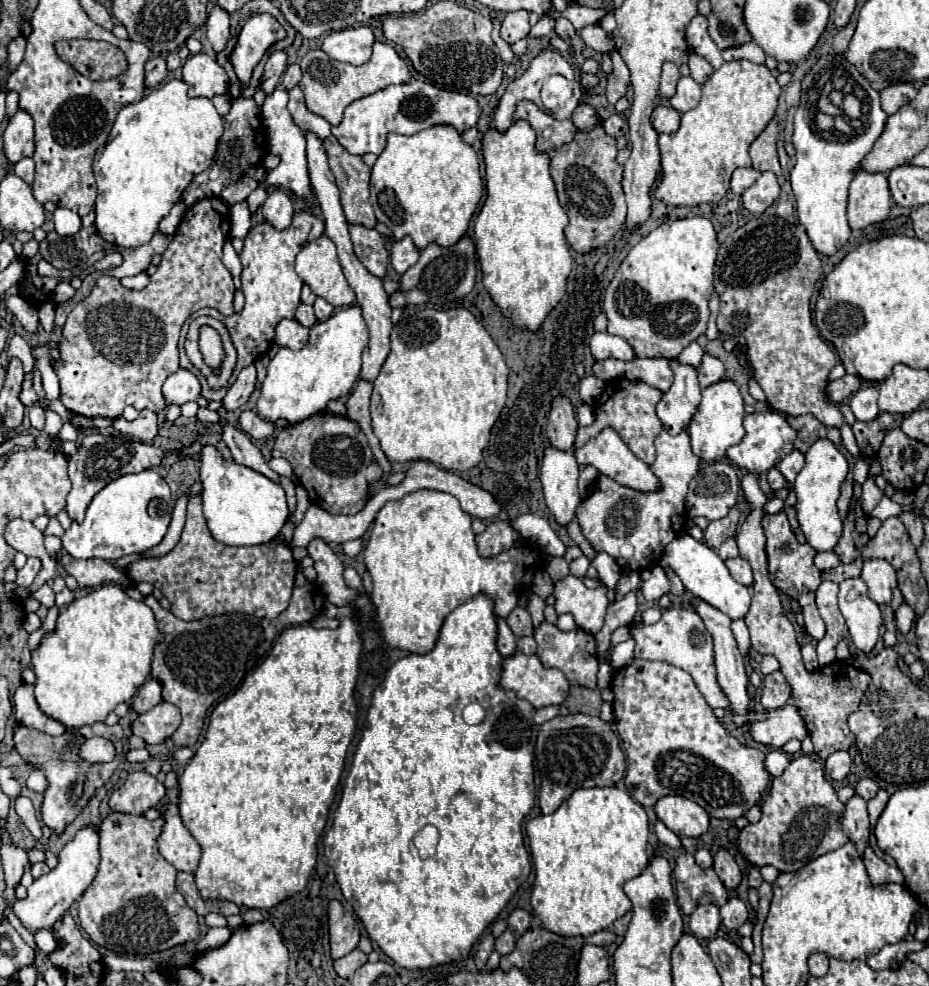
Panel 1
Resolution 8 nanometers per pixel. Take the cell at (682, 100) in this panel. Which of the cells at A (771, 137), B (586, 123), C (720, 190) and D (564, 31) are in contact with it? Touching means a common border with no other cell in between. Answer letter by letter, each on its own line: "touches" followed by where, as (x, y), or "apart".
A: apart
B: apart
C: touches (697, 104)
D: apart

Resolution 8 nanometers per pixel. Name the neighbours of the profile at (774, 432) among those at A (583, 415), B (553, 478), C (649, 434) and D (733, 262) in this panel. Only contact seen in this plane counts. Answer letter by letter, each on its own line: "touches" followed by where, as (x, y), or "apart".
A: apart
B: apart
C: apart
D: touches (778, 411)

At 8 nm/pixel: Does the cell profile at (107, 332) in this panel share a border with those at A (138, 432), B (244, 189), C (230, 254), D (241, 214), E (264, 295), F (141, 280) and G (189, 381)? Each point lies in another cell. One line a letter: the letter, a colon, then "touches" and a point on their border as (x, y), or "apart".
A: touches (149, 409)
B: touches (224, 201)
C: touches (221, 258)
D: touches (229, 221)
E: touches (187, 319)
F: touches (133, 289)
G: touches (163, 384)

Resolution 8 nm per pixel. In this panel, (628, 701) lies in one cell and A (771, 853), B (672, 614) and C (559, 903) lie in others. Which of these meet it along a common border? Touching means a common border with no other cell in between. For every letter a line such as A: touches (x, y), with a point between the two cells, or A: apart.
A: touches (765, 792)
B: touches (685, 671)
C: touches (631, 796)

